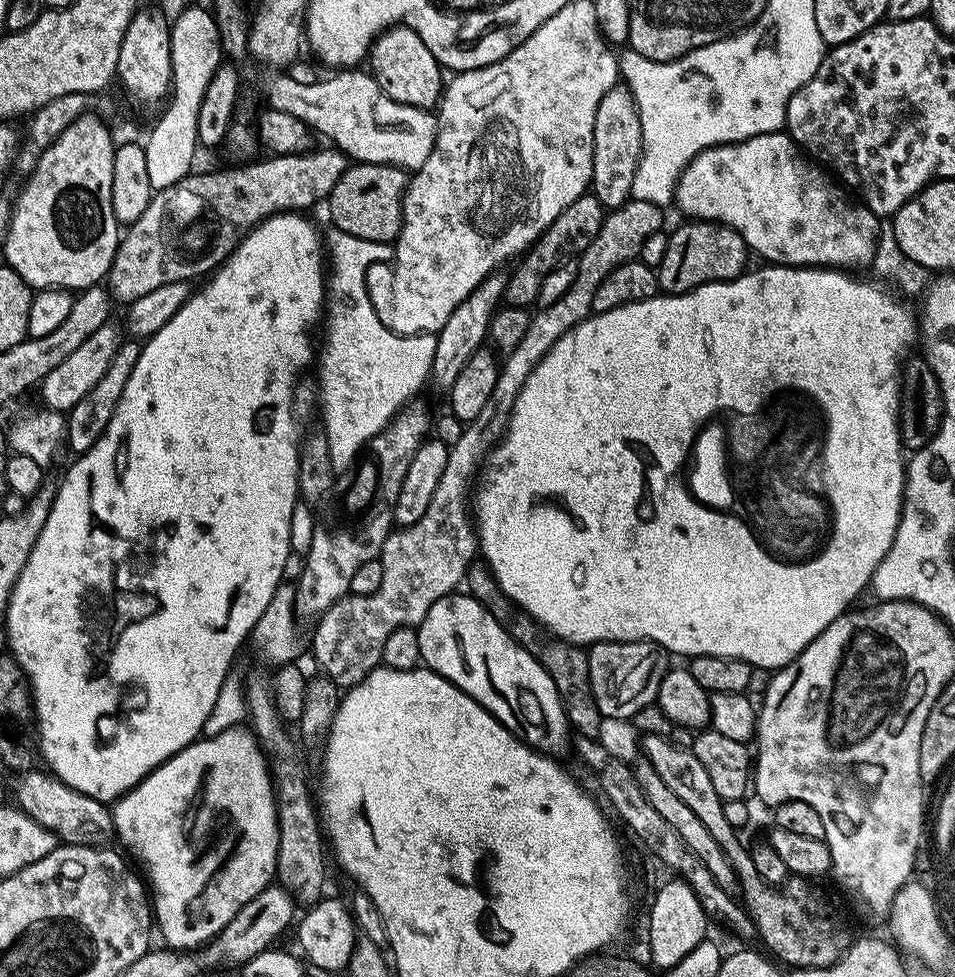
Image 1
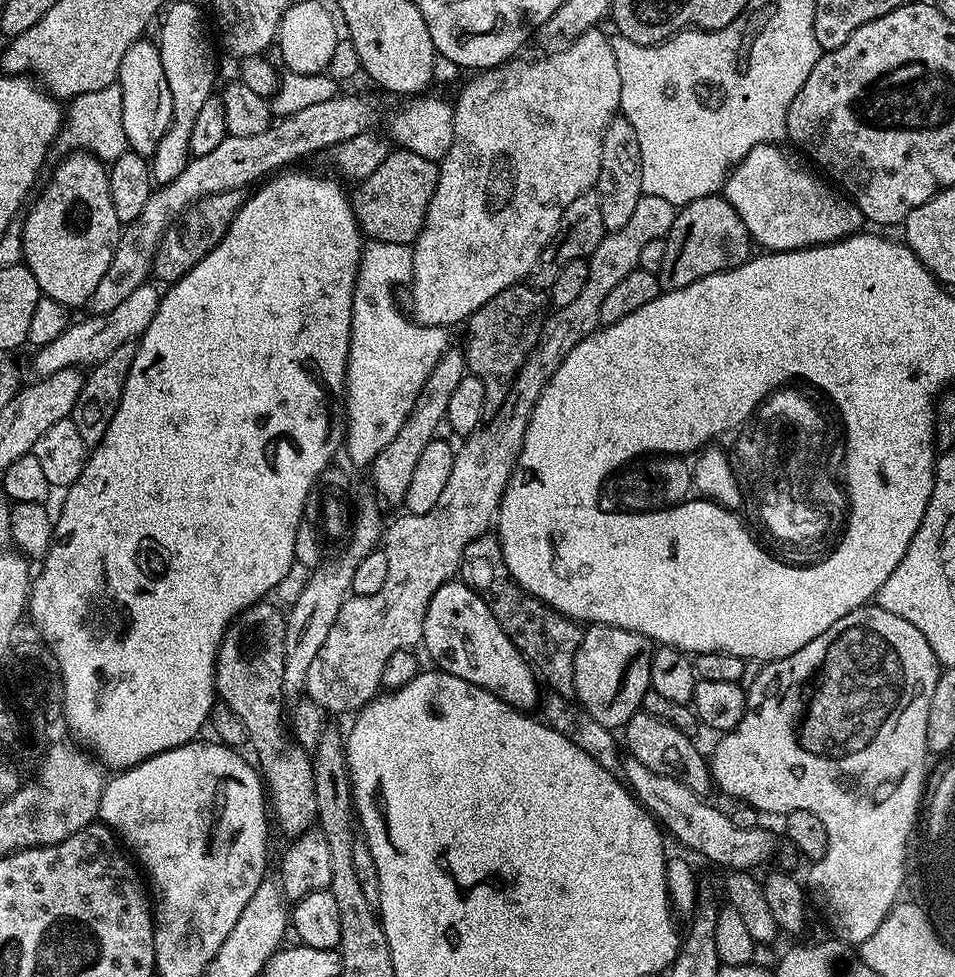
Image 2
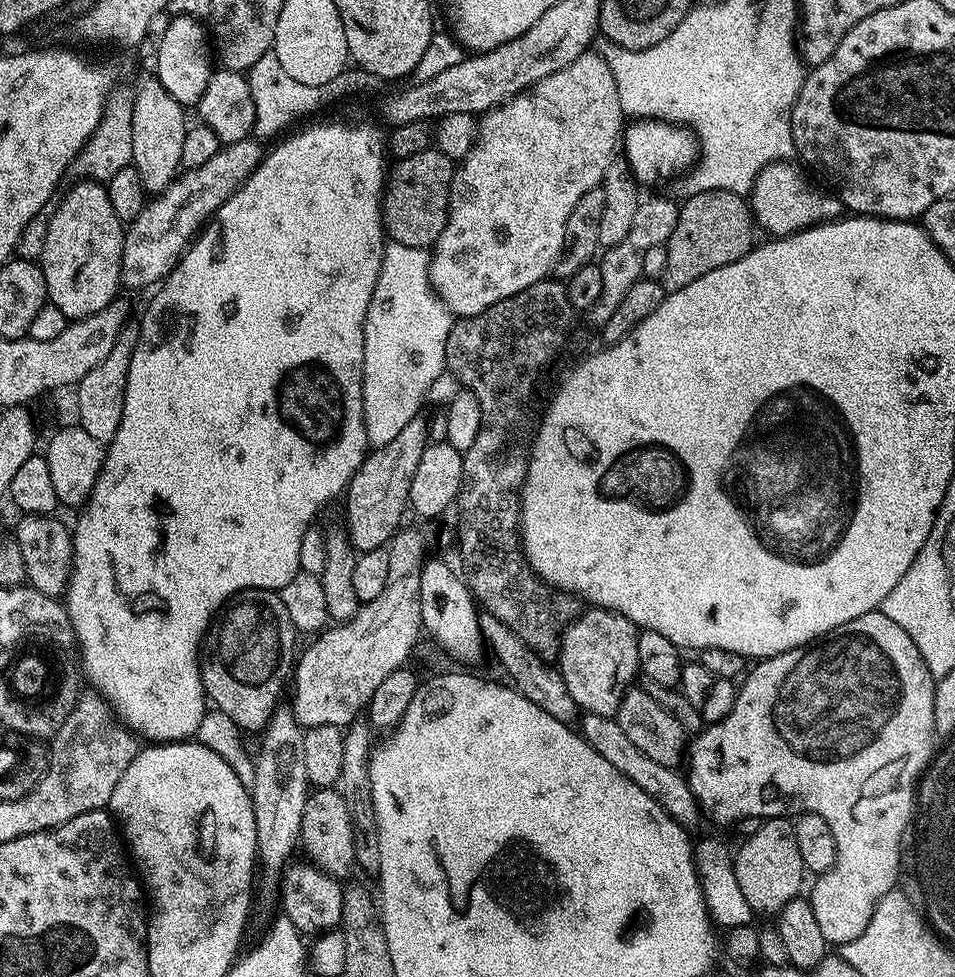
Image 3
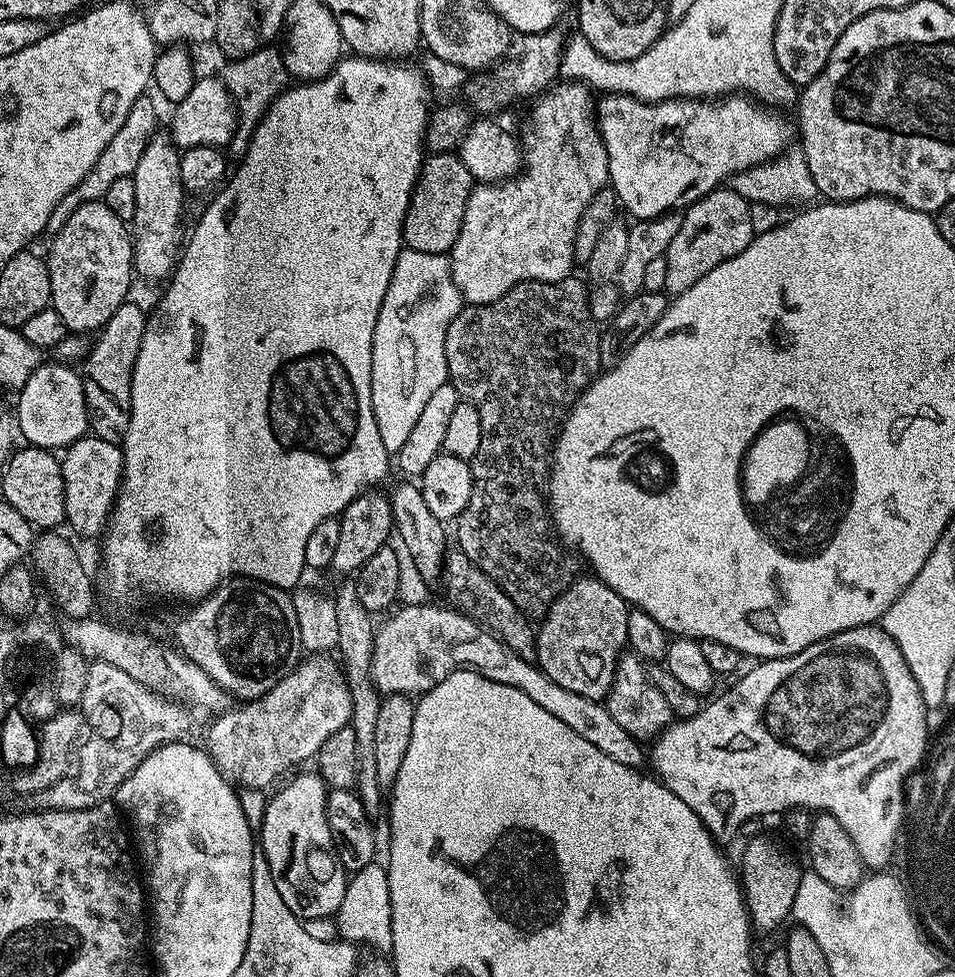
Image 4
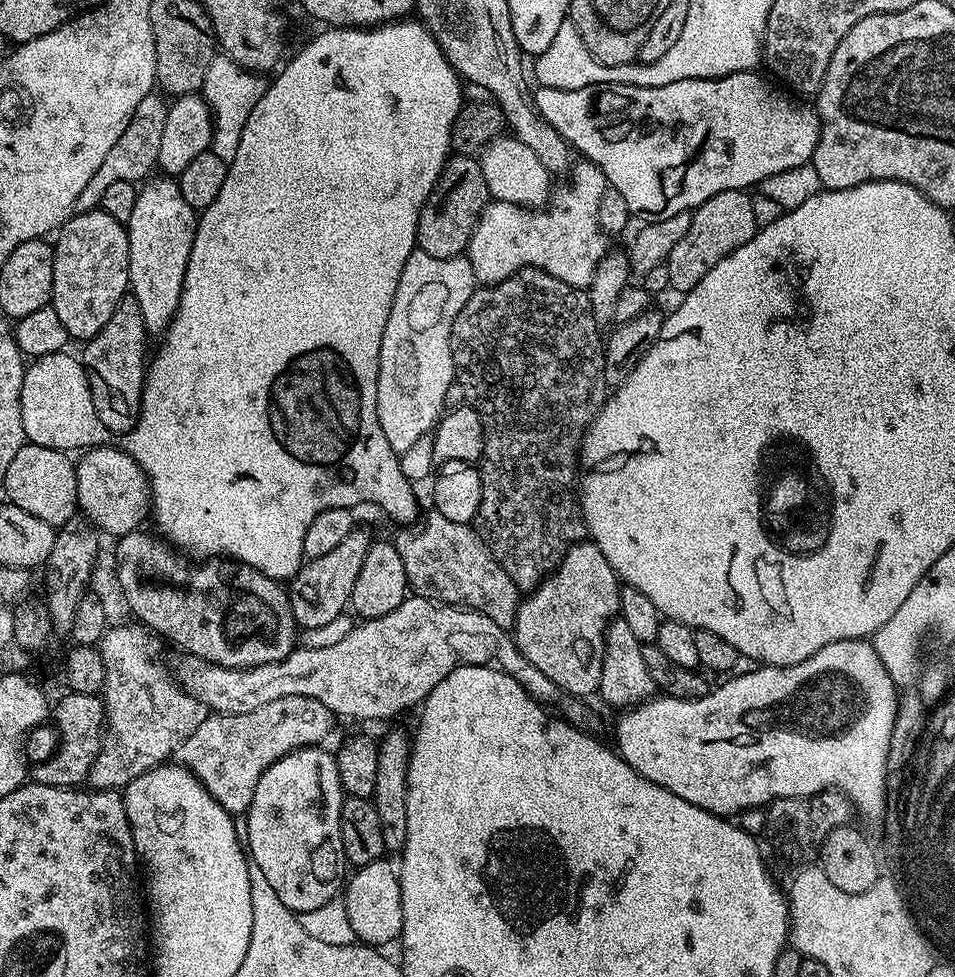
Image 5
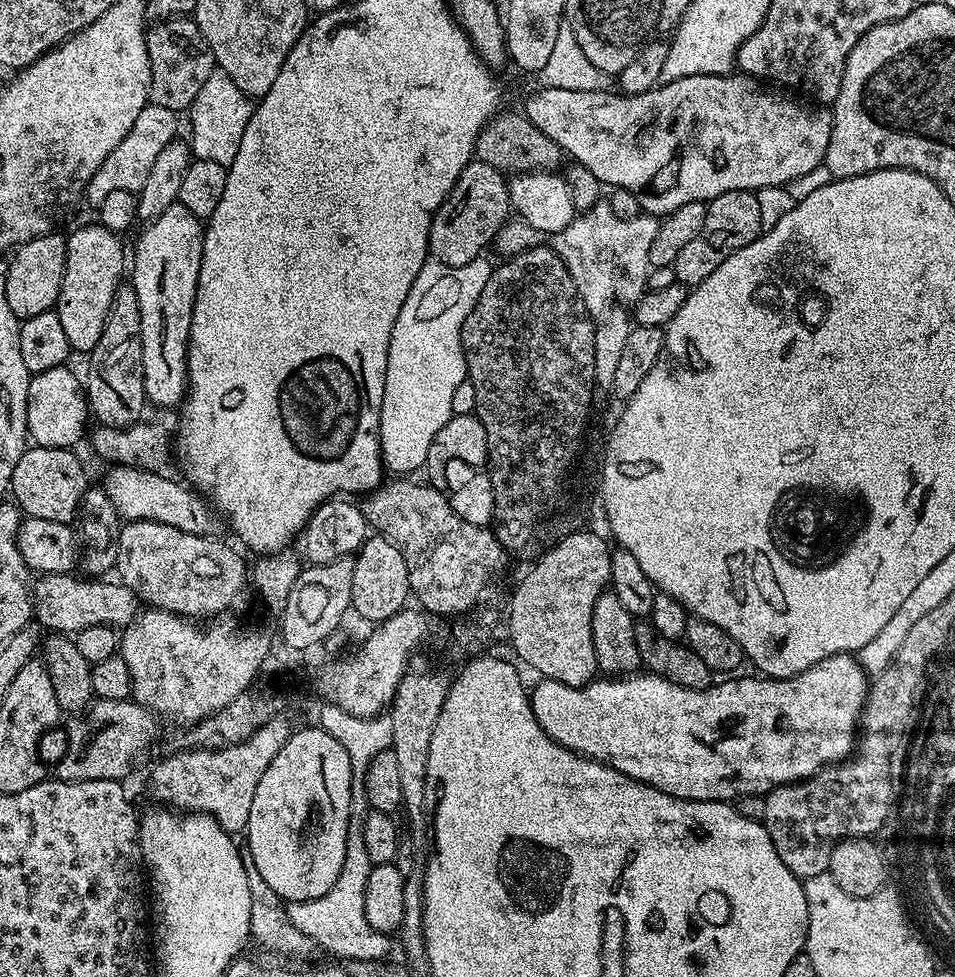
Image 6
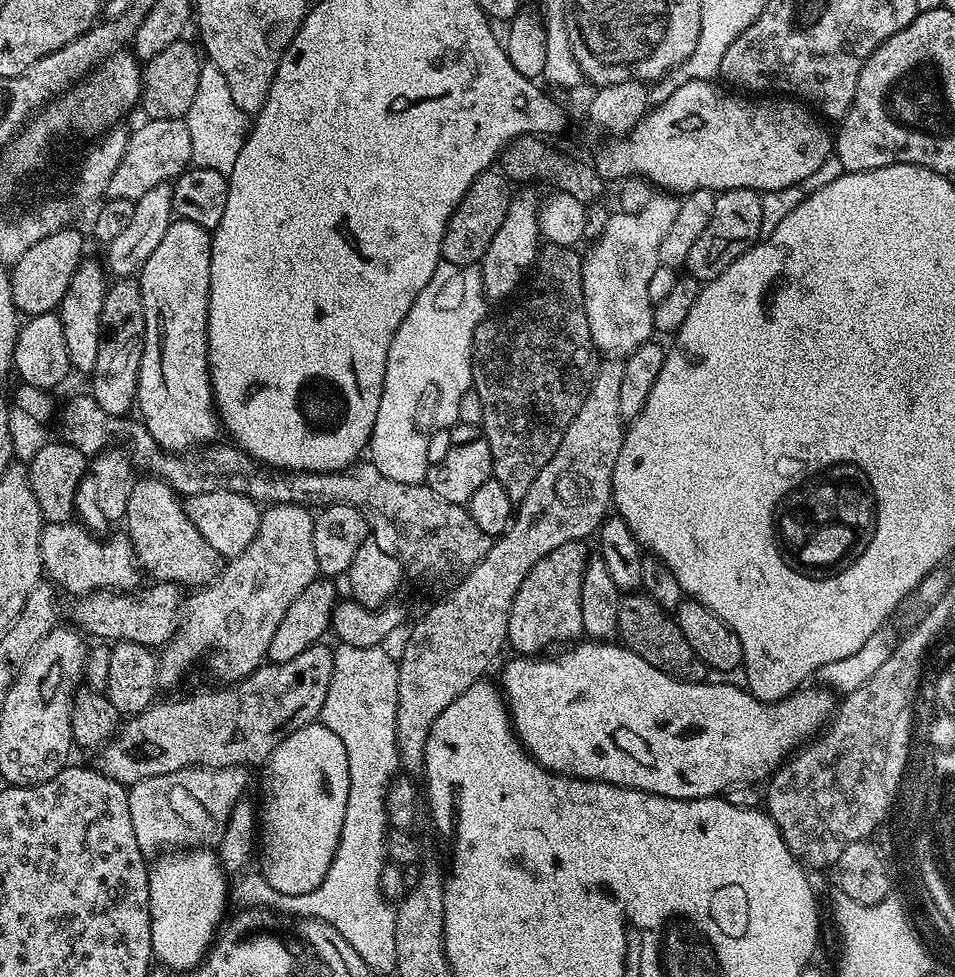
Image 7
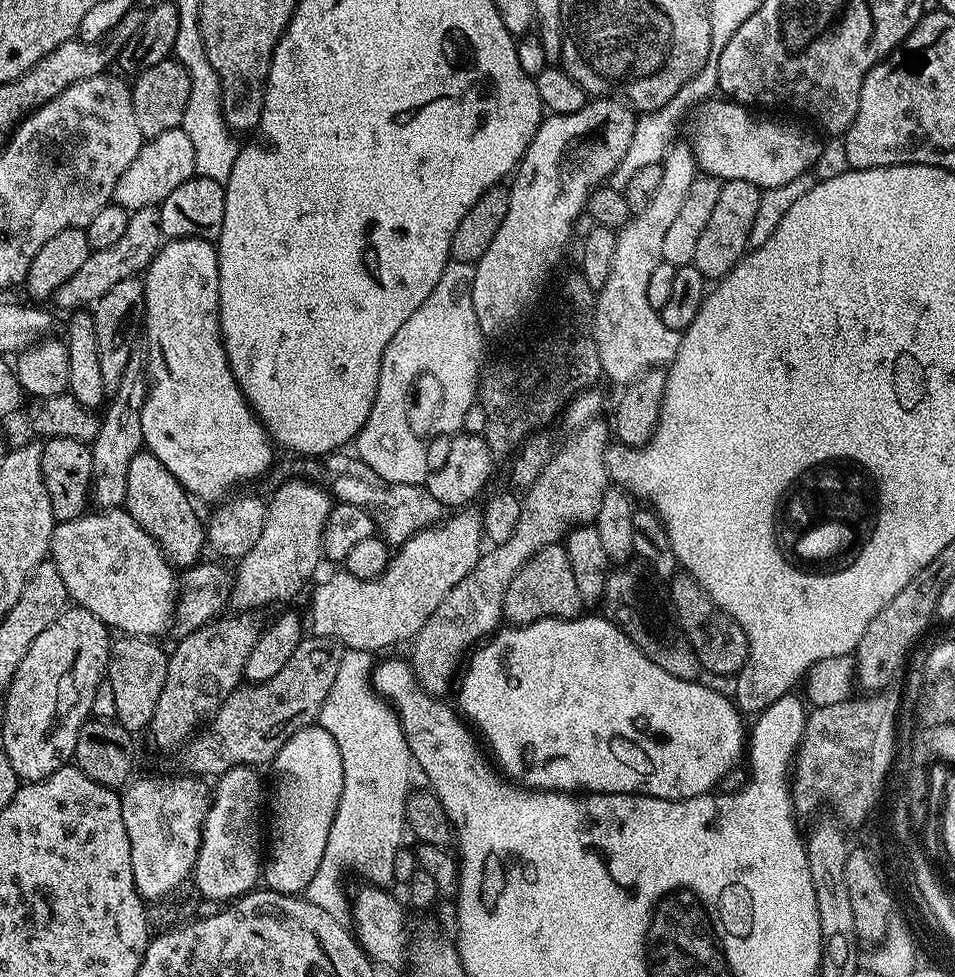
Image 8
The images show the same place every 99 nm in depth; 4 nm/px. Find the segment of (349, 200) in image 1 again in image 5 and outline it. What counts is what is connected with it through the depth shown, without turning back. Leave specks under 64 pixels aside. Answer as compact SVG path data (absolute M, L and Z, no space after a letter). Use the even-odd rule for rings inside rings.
M453 155L444 165L442 174L418 218L417 249L430 258L454 258L464 256L468 243L476 229L478 218L490 202L482 166L476 156Z

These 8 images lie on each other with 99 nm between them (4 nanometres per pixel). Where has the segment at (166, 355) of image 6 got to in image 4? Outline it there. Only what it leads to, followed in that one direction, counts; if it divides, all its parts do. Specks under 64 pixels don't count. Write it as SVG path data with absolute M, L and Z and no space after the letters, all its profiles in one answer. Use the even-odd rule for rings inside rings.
M157 131L155 136L148 137L148 145L138 162L134 166L134 174L131 176L134 182L134 218L130 221L130 235L132 241L132 262L134 272L137 277L144 280L161 280L167 281L171 277L178 253L182 248L182 236L180 240L180 219L184 216L184 199L186 193L182 186L182 166L180 165L180 152L176 143L172 140L167 131Z

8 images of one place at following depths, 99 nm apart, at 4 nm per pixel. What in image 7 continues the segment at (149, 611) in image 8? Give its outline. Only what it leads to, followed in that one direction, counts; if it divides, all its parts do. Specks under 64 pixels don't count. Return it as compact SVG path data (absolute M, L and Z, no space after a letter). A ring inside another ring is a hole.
M79 522L45 523L40 535L40 557L47 579L57 589L65 588L66 591L73 592L73 597L76 598L89 592L139 589L142 572L137 565L132 544L128 541L127 535L111 536L101 538L89 532ZM108 538L109 540L104 540Z

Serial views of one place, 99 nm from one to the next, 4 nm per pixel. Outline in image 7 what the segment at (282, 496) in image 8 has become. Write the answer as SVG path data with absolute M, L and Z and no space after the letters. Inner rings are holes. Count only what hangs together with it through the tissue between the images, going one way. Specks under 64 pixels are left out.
M273 504L265 507L260 513L260 525L258 526L258 534L254 534L254 542L250 542L250 546L246 546L246 550L242 550L242 554L231 557L223 565L222 571L211 584L201 587L192 597L187 597L186 603L183 605L183 616L180 621L180 627L177 628L176 633L171 640L164 645L162 651L159 653L158 659L160 661L160 684L176 684L188 672L188 667L191 666L195 660L203 658L207 652L216 652L216 657L213 658L212 664L216 667L216 672L220 676L225 676L225 681L235 682L244 679L245 676L251 676L257 668L265 663L268 651L270 650L270 642L274 639L274 630L278 630L278 622L282 622L282 614L286 614L286 610L290 610L290 606L294 603L294 598L298 598L298 594L302 594L302 590L306 590L306 586L310 586L318 579L316 570L316 559L314 558L314 516L309 509L302 504Z

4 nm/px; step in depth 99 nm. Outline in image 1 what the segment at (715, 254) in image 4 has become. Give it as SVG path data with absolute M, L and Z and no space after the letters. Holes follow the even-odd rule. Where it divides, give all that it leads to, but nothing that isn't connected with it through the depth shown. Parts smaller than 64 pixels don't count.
M689 219L681 228L671 229L666 256L658 269L660 292L677 296L710 282L743 276L749 267L750 249L744 237L730 226L712 220Z

